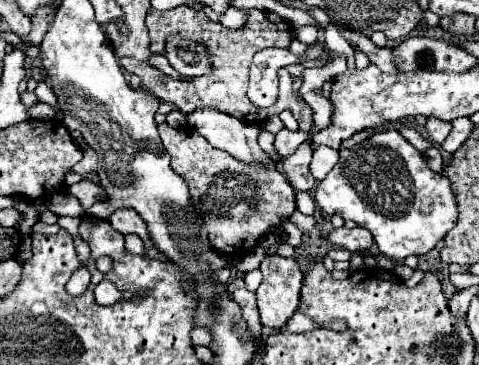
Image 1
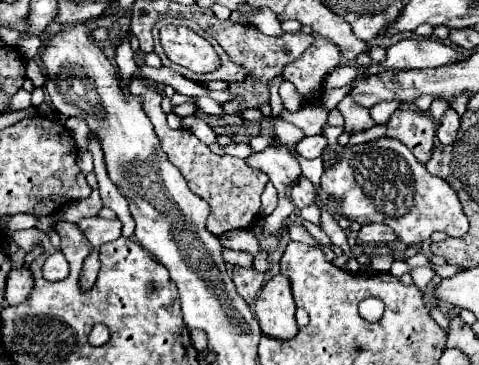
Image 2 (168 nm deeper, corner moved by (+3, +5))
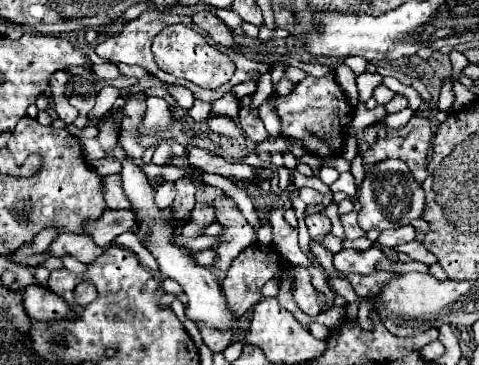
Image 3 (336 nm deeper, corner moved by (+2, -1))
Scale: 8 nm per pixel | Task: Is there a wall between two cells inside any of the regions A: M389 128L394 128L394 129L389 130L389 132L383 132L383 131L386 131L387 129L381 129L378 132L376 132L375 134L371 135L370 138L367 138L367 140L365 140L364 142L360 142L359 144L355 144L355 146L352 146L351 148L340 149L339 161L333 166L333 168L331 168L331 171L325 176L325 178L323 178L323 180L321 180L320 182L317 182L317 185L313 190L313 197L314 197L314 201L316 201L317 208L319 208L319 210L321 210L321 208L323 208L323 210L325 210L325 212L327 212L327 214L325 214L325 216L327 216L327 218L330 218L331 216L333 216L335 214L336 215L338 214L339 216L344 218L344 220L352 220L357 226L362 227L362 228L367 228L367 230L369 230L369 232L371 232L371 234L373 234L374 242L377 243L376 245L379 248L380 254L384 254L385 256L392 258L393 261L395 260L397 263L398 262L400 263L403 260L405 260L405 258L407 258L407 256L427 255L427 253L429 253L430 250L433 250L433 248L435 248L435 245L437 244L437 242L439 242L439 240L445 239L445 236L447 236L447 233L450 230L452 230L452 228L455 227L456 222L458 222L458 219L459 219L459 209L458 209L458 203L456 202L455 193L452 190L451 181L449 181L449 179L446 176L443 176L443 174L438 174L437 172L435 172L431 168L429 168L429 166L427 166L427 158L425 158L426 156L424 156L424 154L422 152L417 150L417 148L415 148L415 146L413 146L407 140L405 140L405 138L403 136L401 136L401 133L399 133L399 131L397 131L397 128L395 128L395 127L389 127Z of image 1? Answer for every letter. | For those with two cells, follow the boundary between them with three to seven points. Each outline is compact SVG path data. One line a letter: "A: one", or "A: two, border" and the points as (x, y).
A: one

